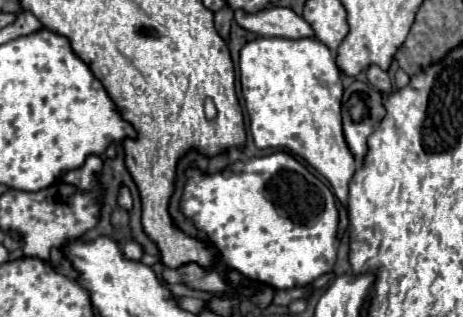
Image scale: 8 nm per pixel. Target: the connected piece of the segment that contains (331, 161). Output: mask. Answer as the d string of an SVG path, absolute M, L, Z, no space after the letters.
M257 38L253 42L247 42L241 50L241 92L245 98L245 106L249 114L249 130L255 146L261 150L281 148L281 150L289 150L295 156L301 156L319 174L323 174L329 180L333 194L341 202L341 206L347 206L349 182L357 170L357 160L351 154L341 128L343 86L331 50L317 38L301 38L301 40Z

